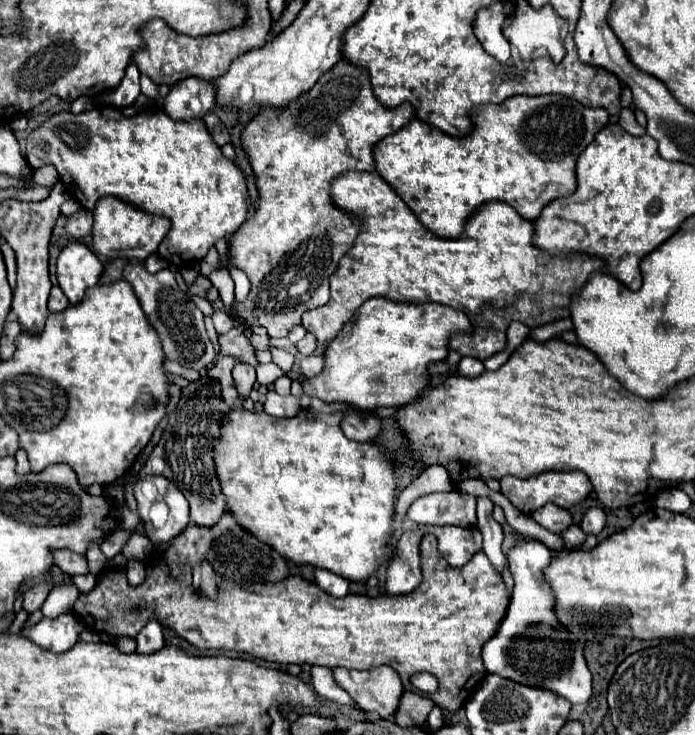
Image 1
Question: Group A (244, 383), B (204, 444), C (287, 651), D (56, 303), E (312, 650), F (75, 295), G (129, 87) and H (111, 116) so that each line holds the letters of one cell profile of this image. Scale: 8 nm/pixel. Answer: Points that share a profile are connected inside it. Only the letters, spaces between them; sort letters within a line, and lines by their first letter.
A
B
C E
D
F
G
H

